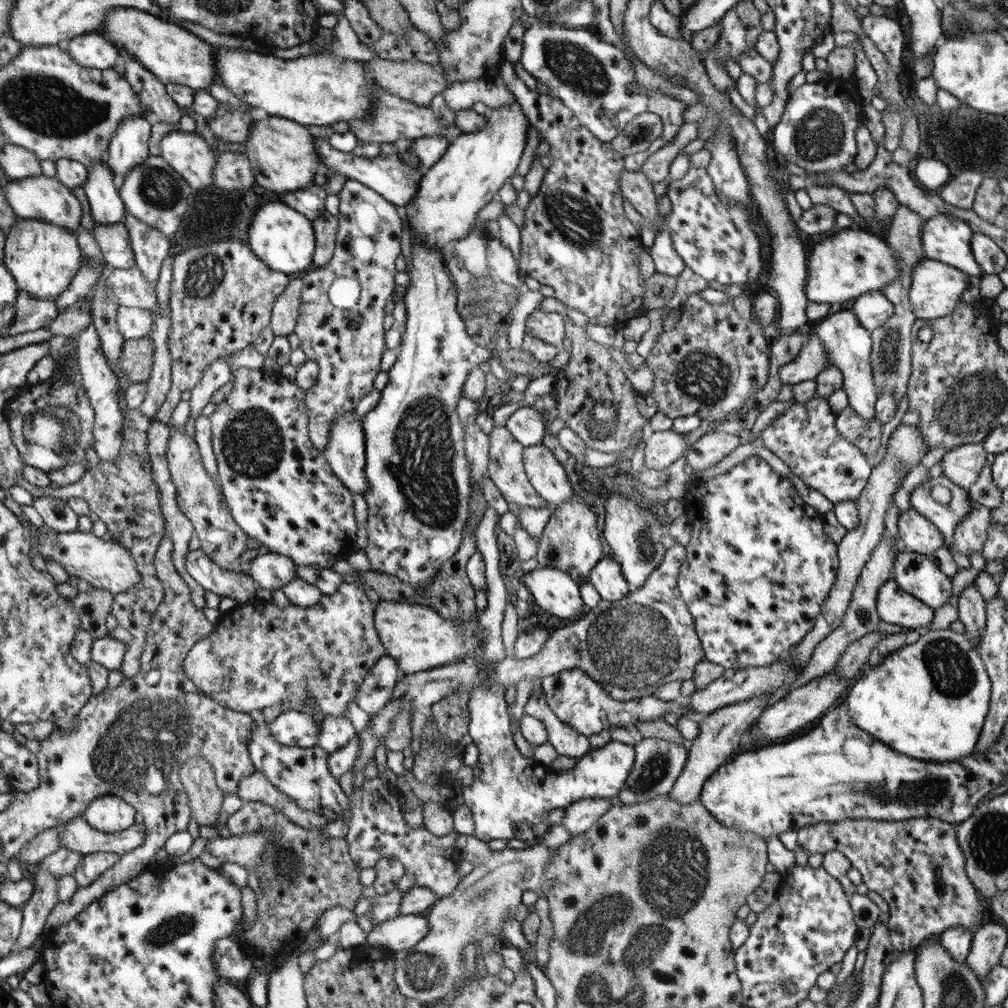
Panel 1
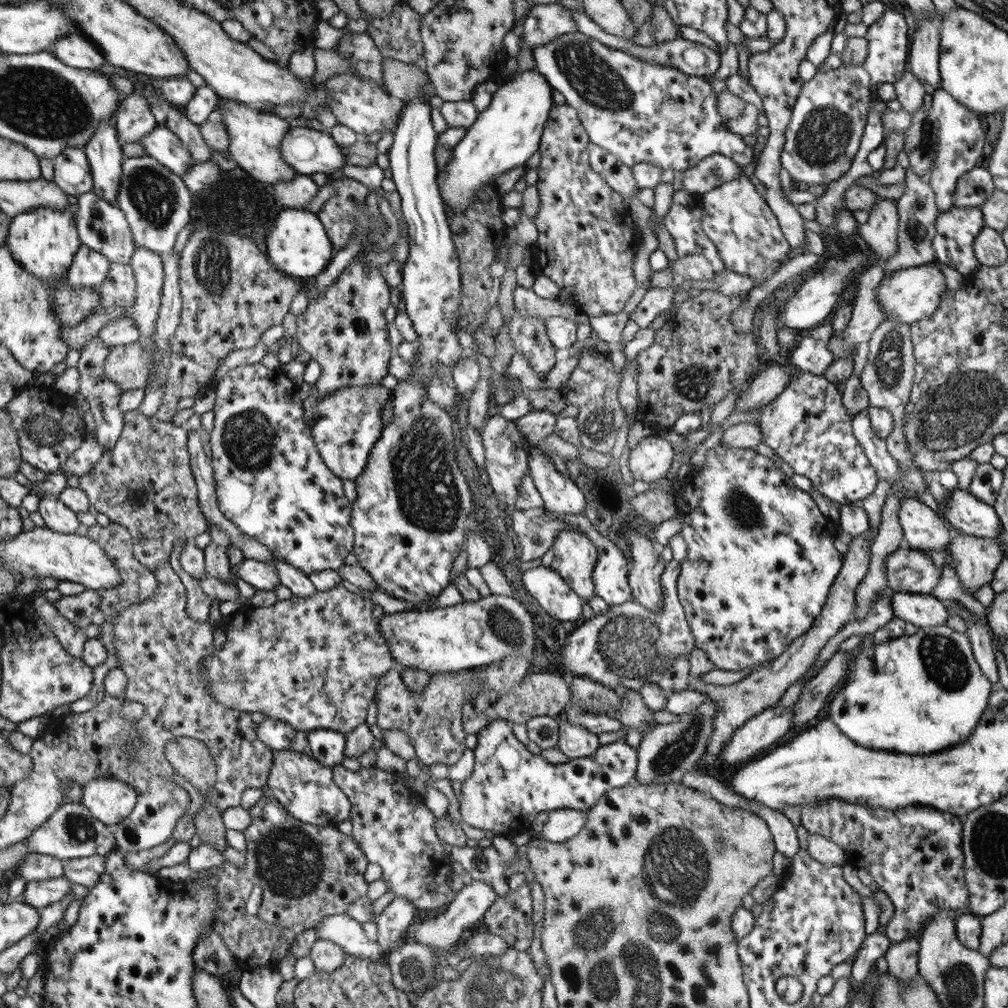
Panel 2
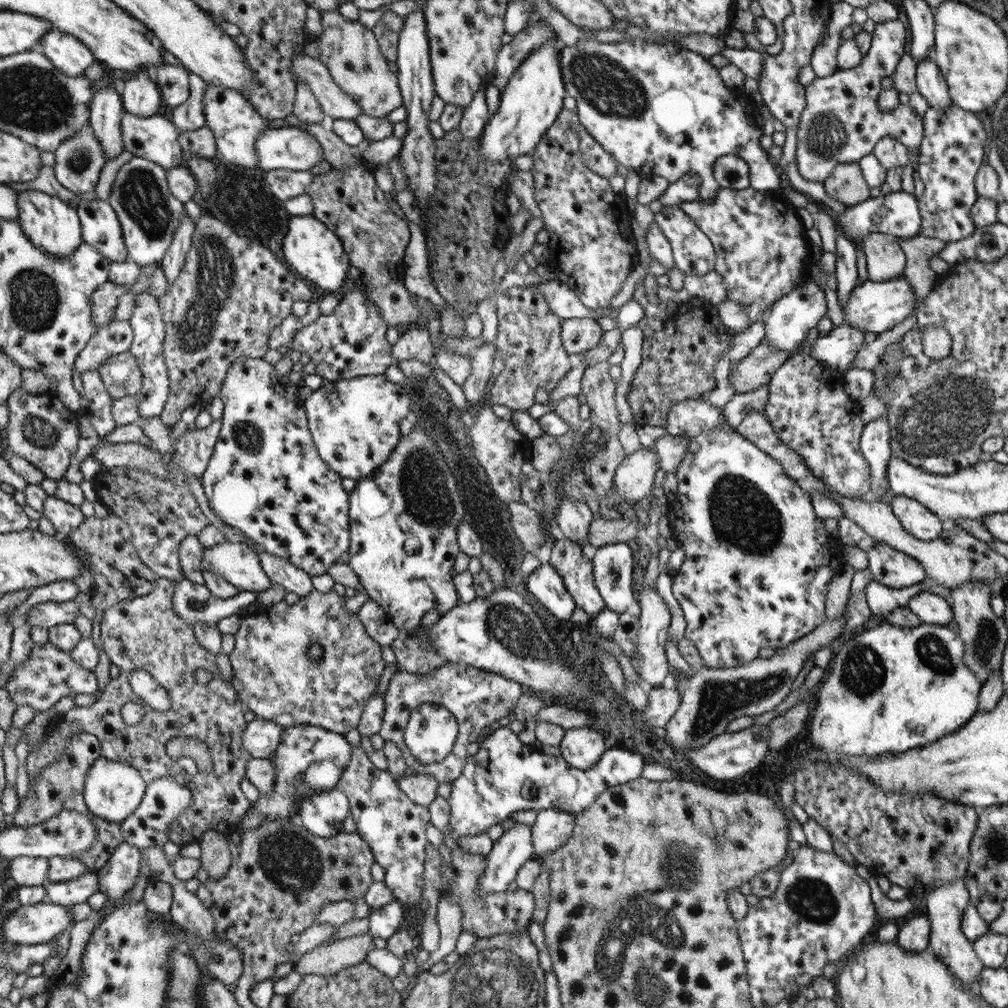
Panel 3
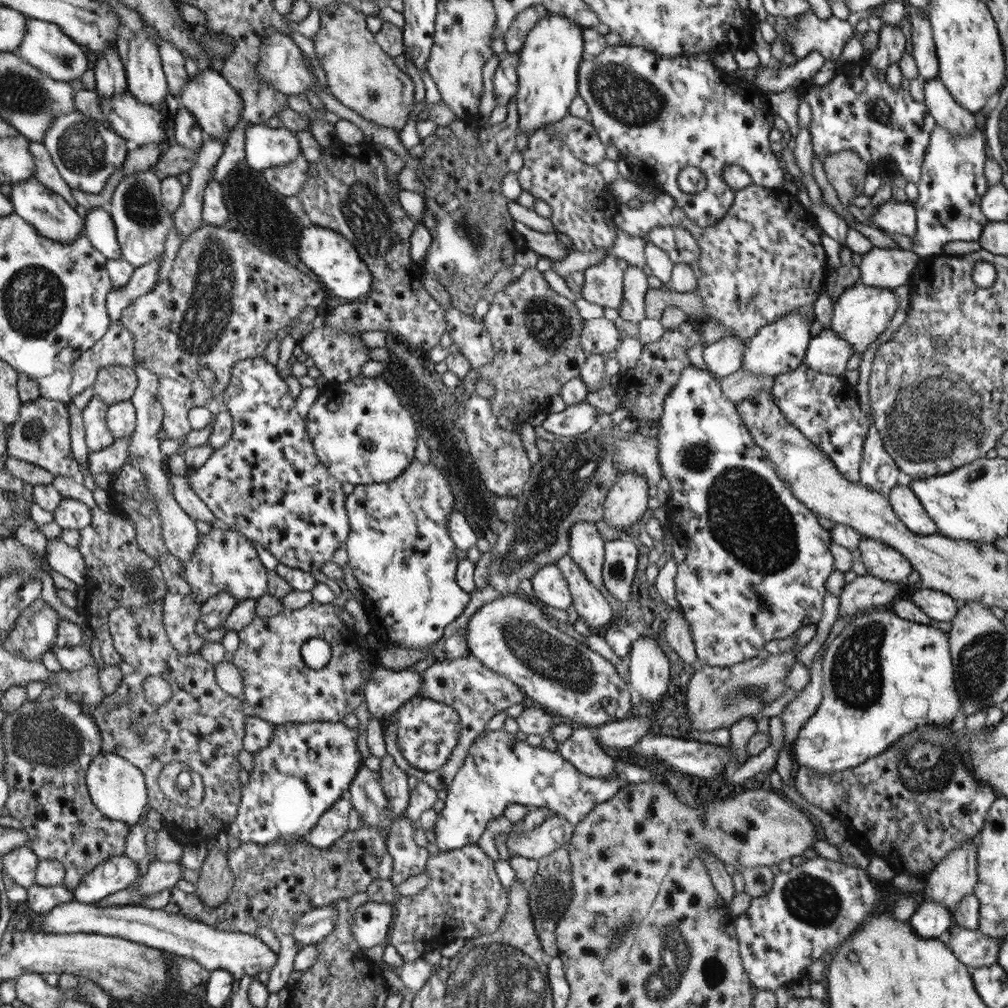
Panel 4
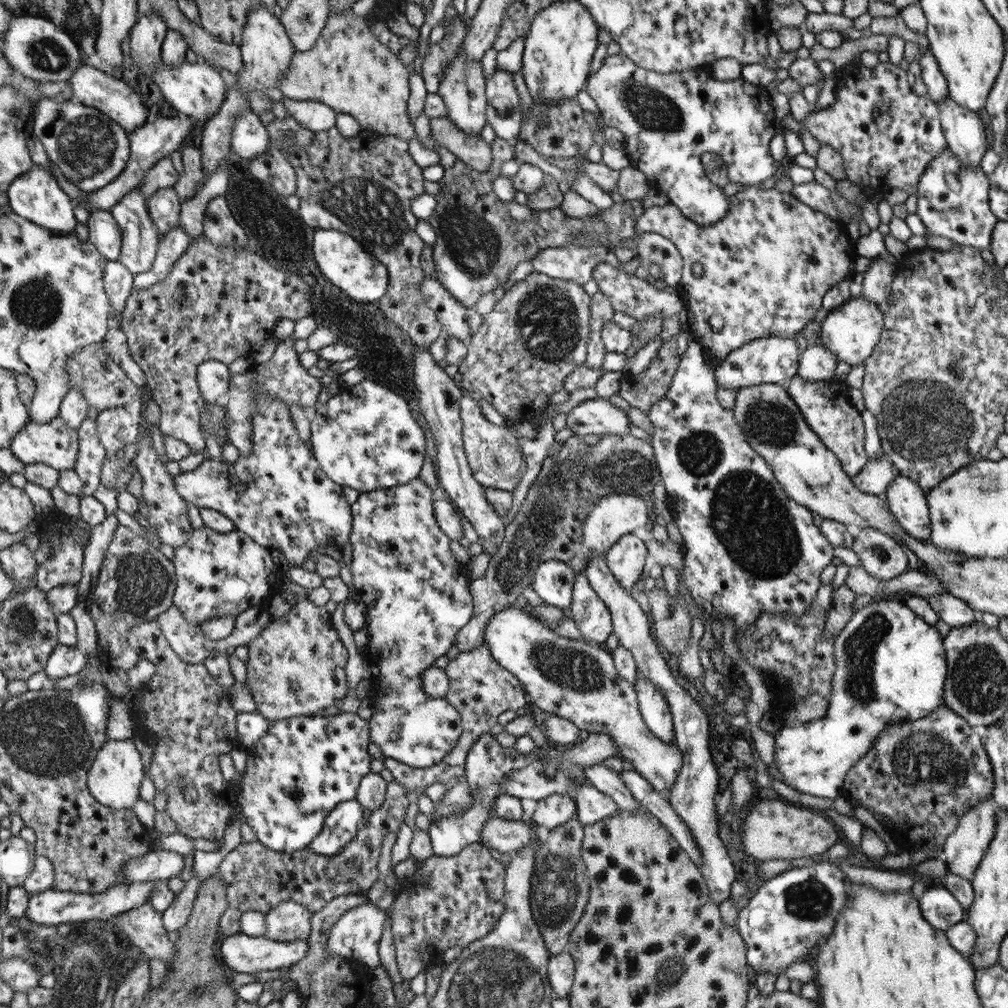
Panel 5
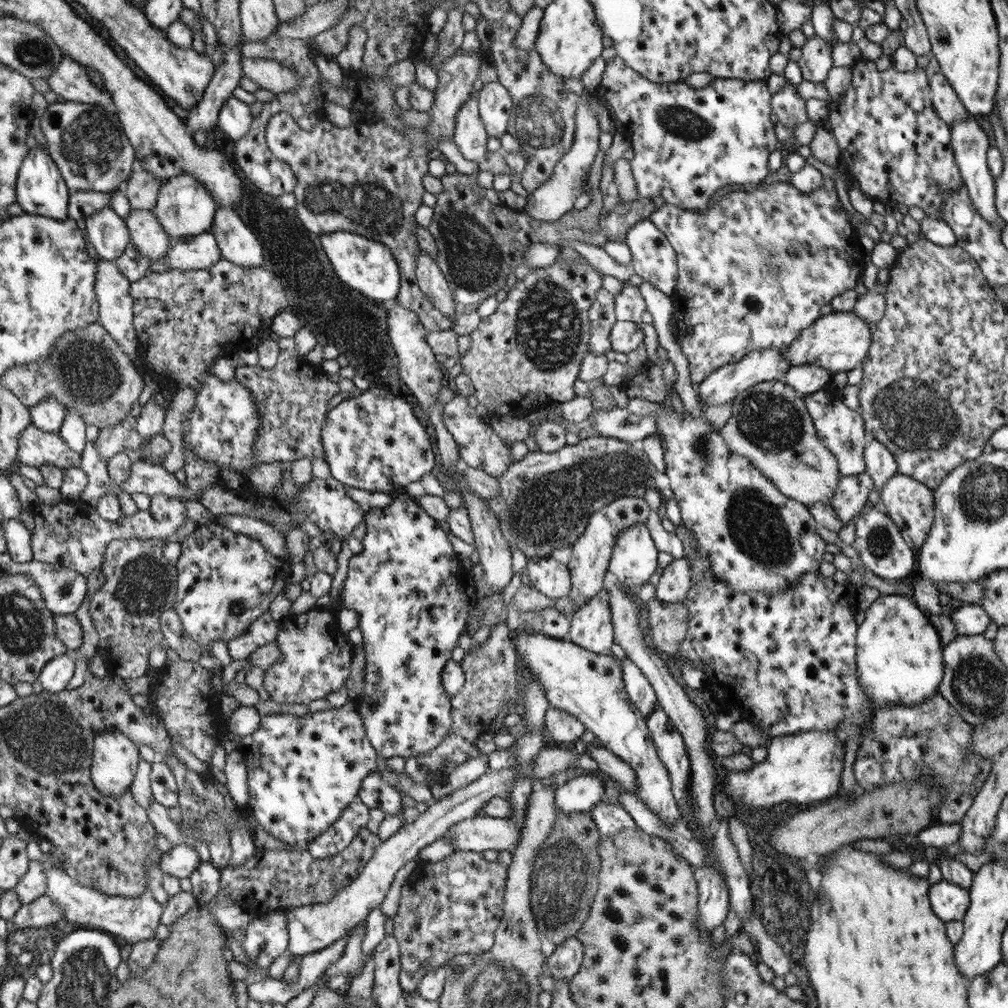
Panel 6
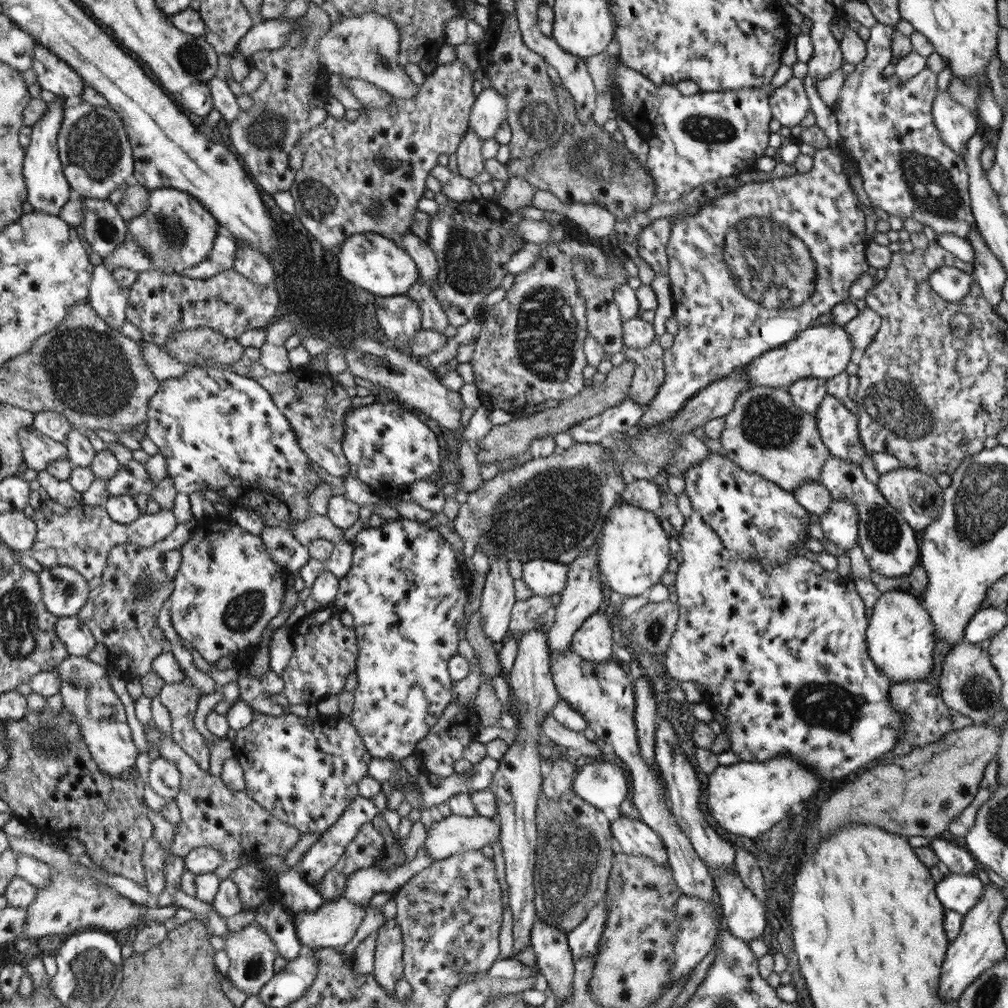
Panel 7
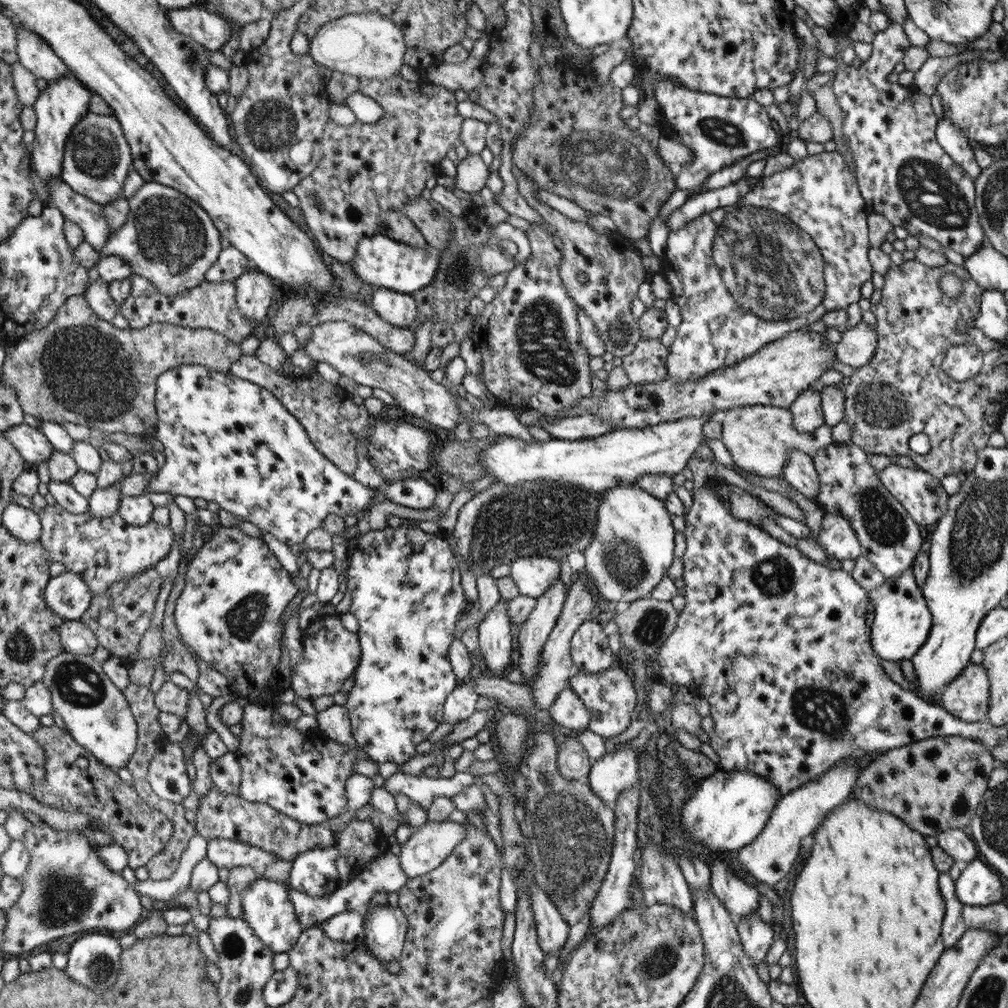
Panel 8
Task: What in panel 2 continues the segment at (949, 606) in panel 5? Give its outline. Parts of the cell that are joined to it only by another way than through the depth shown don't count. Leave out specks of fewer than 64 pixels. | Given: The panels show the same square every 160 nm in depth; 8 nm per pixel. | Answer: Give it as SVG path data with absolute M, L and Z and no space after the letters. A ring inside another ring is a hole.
M893 591L893 616L911 622L919 628L946 625L947 604L932 594L910 594Z

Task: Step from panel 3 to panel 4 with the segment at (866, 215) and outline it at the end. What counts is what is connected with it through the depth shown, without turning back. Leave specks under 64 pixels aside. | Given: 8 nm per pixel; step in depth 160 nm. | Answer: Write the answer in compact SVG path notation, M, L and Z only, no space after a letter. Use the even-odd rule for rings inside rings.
M890 199L878 206L878 210L869 219L876 229L885 234L894 233L912 238L916 233L915 208L908 202L895 202Z

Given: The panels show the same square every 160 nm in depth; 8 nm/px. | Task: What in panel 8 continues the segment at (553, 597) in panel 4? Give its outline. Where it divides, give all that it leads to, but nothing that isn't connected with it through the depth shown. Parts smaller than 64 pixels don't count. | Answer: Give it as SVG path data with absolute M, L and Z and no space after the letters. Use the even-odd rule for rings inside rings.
M540 556L517 558L510 564L509 575L520 595L536 599L560 578L560 562Z

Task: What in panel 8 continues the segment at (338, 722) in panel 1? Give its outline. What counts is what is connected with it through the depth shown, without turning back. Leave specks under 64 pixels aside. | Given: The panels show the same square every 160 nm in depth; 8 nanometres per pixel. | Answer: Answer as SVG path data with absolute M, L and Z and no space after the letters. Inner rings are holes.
M250 704L243 708L240 746L235 752L239 758L242 773L238 795L248 799L248 802L268 804L271 809L302 824L327 825L330 819L338 817L348 806L346 781L355 773L353 766L360 758L350 746L328 738L318 728L302 734L296 729L294 723L284 726L274 722L273 710L274 707L269 704L267 706Z

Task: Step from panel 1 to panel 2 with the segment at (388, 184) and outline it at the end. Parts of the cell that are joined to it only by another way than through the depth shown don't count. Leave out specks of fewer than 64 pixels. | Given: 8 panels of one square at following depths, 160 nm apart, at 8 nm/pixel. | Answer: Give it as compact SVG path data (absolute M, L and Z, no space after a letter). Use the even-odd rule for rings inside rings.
M290 127L282 141L281 153L298 175L310 176L315 172L330 175L347 166L344 153L326 130Z

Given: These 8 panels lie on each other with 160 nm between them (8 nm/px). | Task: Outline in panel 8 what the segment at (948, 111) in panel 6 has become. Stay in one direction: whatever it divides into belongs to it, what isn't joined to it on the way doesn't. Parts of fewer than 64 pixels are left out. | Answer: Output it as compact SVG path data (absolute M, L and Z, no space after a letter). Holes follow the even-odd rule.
M944 116L937 121L935 135L944 152L947 152L975 182L983 169L976 162L975 149L971 147L962 130L951 121L950 117Z

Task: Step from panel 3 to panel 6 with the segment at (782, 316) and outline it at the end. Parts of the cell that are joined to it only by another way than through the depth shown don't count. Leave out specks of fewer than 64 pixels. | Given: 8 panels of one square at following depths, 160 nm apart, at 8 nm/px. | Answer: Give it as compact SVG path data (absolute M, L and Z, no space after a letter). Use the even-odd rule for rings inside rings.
M767 348L753 350L741 358L740 362L726 364L720 369L716 369L708 378L697 384L698 396L706 404L706 407L721 405L731 402L738 393L754 386L760 382L777 380L783 374L789 372L791 364L785 359L784 349L786 348Z

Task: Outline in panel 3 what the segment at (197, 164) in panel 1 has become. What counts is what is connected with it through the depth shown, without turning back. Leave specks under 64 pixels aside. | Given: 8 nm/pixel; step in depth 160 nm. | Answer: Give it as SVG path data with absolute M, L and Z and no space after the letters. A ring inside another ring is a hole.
M124 111L121 131L125 150L166 169L180 167L182 148L178 144L176 127L161 115L144 118Z

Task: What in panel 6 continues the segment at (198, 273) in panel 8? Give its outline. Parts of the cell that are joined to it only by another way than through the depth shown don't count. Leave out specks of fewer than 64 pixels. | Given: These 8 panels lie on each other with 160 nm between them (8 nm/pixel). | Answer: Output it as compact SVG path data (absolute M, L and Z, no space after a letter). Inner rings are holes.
M184 173L180 177L176 176L161 184L158 201L152 212L156 214L164 232L168 234L170 246L178 242L182 244L189 238L208 233L208 230L213 229L217 215L216 204L212 198L213 196L209 194L205 186L202 186L202 183L190 173Z

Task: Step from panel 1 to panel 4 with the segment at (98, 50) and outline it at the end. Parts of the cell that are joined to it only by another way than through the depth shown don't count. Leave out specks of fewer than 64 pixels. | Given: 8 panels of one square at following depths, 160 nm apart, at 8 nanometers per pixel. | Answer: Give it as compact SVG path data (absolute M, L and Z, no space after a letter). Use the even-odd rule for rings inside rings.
M28 19L28 29L25 38L15 54L20 55L27 63L38 67L38 70L45 70L50 78L58 79L62 82L76 80L88 70L87 49L82 44L77 43L65 31L61 30L57 24L44 22L42 19Z

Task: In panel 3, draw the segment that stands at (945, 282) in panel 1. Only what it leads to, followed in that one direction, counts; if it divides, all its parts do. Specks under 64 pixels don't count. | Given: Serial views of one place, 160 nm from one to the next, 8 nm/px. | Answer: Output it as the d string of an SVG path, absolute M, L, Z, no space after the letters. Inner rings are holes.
M905 276L894 278L884 282L864 281L851 290L845 314L846 324L850 324L856 330L862 330L870 337L882 334L894 329L904 322L908 316L912 316L916 306L912 285Z

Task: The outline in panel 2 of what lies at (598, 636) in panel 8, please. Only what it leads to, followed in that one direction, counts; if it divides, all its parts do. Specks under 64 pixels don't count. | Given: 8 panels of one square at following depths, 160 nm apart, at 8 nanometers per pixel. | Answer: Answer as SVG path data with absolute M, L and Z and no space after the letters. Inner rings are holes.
M572 529L561 530L552 546L542 556L542 566L558 571L585 602L596 594L592 571L598 550L585 534Z

